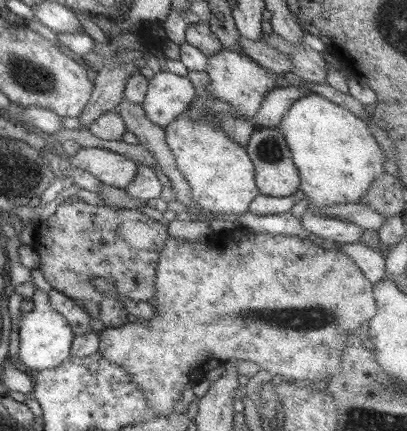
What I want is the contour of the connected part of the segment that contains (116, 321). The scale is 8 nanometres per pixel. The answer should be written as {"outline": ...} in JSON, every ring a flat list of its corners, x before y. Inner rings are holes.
{"outline":[[75,196,66,198,47,220,36,225,34,250,40,257,40,267,51,286,80,301,89,314,101,320,107,327,126,324,128,311,118,299,108,298,92,288,94,278,106,278,116,286,120,296,130,300,148,302,156,296,156,266,160,252,169,238,165,224,142,214,137,209,119,209,108,206,92,206],[85,227,98,230,100,246,89,244,84,238]]}

